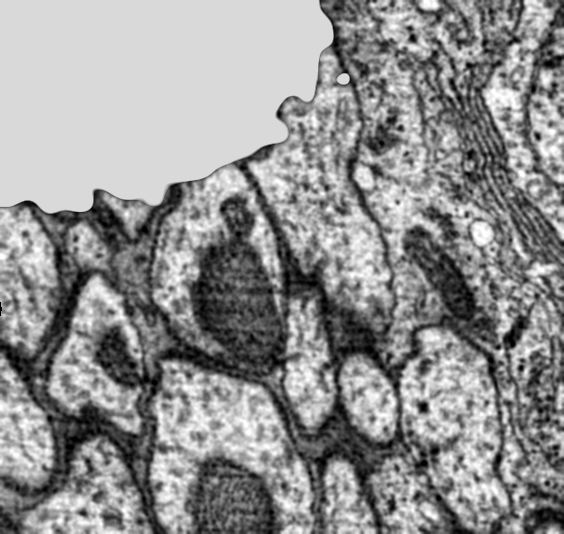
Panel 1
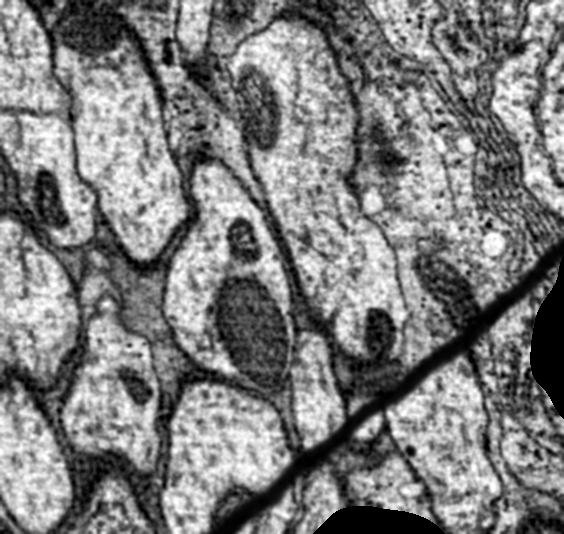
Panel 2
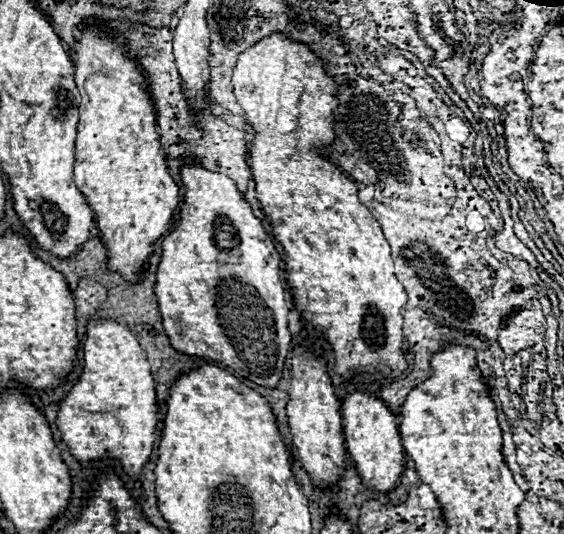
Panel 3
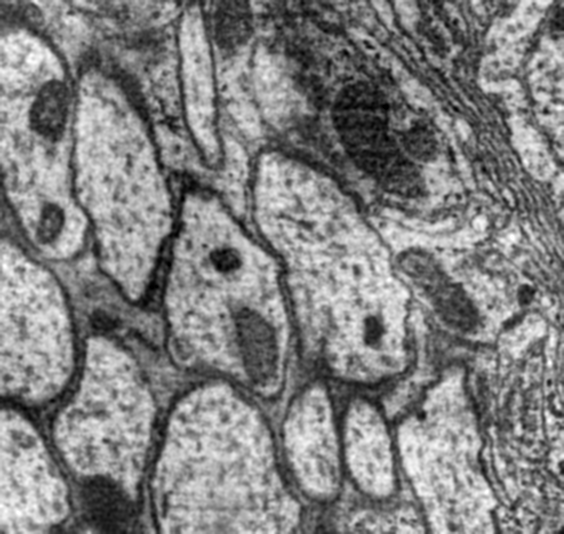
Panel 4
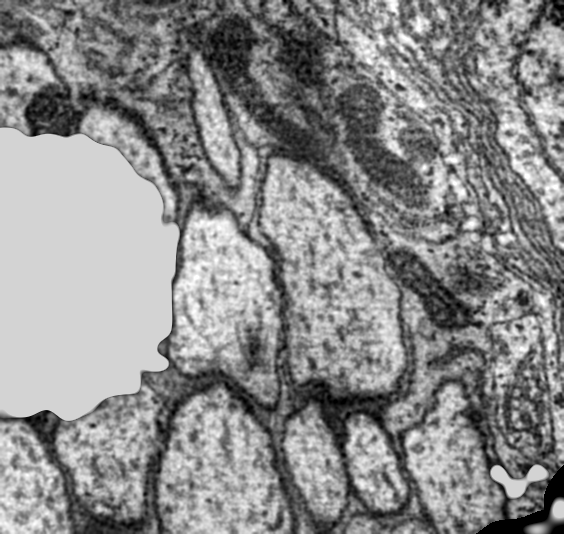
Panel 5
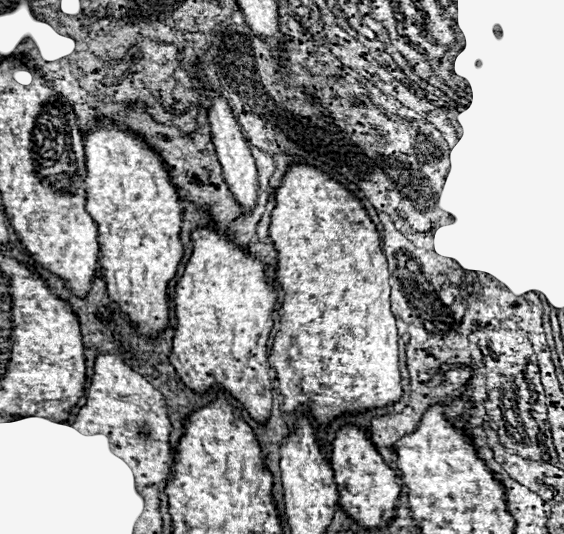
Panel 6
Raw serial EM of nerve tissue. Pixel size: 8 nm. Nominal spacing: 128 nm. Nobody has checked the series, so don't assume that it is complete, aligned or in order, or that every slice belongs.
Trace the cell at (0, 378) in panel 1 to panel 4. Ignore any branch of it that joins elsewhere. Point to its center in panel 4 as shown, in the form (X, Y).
(31, 497)

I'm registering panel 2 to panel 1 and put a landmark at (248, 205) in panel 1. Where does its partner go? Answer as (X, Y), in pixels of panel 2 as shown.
(256, 219)

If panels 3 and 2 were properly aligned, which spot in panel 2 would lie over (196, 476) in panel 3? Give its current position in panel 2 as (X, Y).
(206, 501)

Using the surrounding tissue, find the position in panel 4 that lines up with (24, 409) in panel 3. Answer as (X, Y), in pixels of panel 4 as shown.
(18, 410)

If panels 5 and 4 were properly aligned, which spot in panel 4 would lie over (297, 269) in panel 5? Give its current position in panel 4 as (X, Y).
(300, 275)

